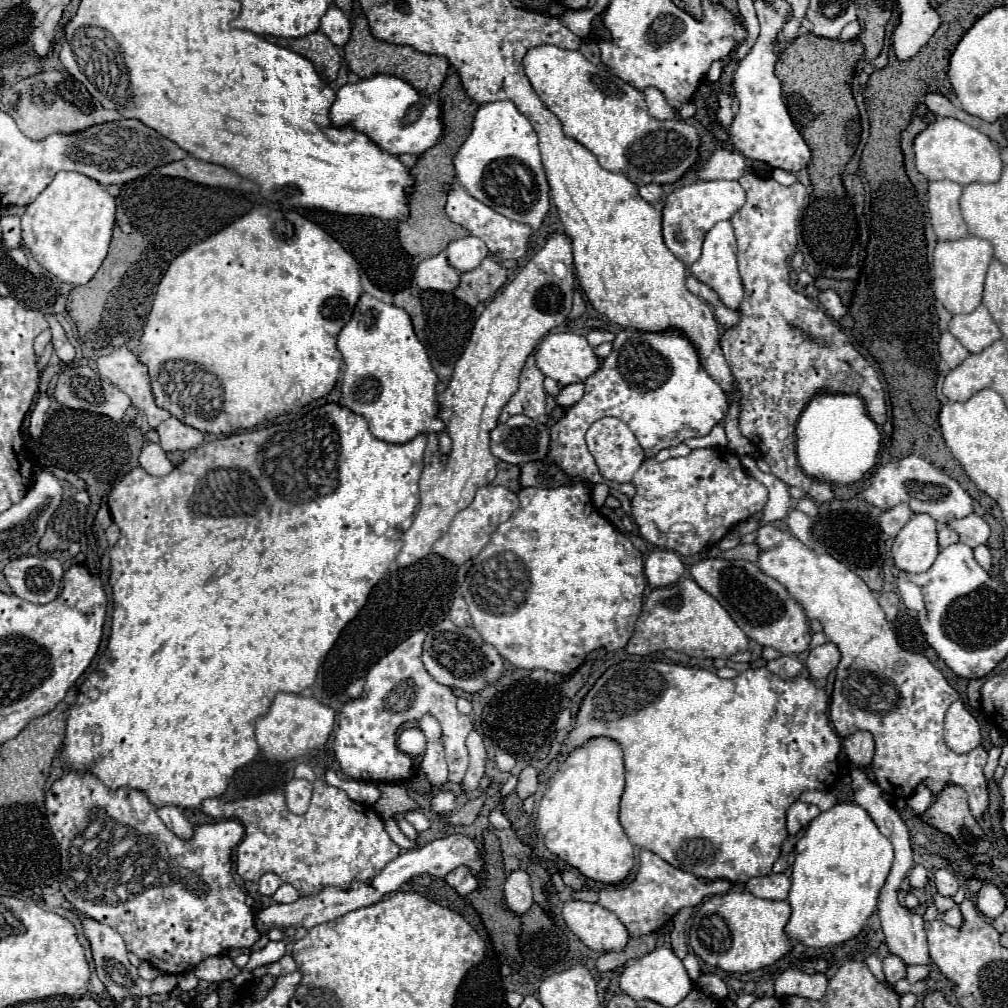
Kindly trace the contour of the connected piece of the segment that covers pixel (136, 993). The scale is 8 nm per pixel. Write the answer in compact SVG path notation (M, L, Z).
M77 911L77 917L81 919L83 933L85 933L85 937L87 937L89 945L91 945L93 961L95 961L95 971L97 971L99 979L103 981L103 985L107 987L109 995L111 995L113 999L117 999L117 1003L119 1003L119 999L123 999L123 997L127 997L127 995L131 995L131 997L141 997L141 995L151 997L151 995L155 995L155 993L169 993L169 991L175 989L177 977L175 977L175 975L169 975L169 973L159 973L157 979L153 979L153 981L141 979L141 977L137 975L137 969L127 961L127 949L125 949L123 937L121 937L113 927L109 927L109 925L105 925L105 923L99 923L99 921L87 917L87 915L83 915L83 913L79 913L79 911Z

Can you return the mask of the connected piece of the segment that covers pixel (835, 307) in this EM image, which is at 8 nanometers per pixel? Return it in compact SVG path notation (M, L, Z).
M823 291L823 293L819 293L819 303L825 307L825 311L833 319L841 319L847 313L847 307L841 303L841 299L839 299L839 295L835 291Z

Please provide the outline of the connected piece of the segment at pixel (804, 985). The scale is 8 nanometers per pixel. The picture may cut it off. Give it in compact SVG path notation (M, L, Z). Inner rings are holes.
M789 967L775 977L775 997L799 995L807 999L821 999L827 989L825 973L805 973L799 967Z

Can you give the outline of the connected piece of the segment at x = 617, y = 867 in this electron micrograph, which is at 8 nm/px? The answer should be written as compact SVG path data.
M593 737L573 749L551 777L537 809L537 823L545 847L593 881L623 881L635 863L633 843L627 839L619 823L619 801L623 789L623 749L615 739Z

